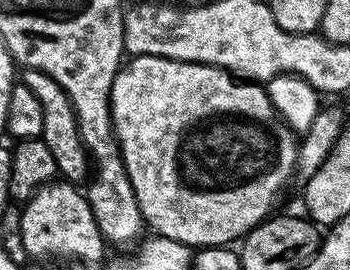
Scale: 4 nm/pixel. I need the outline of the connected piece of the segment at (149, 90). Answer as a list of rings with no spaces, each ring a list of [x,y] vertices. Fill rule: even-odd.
[[[135,56],[117,73],[115,82],[111,86],[109,105],[113,115],[113,129],[121,147],[121,157],[125,163],[127,178],[131,178],[131,186],[135,190],[135,198],[139,202],[141,217],[150,229],[153,228],[152,231],[156,235],[166,236],[175,242],[190,246],[232,245],[244,238],[256,224],[261,224],[264,220],[269,219],[271,213],[276,209],[273,207],[276,206],[281,191],[288,186],[289,179],[294,179],[299,147],[298,137],[293,129],[281,119],[271,98],[260,83],[238,78],[228,72],[226,68],[216,68],[210,64],[183,62],[171,58],[159,58],[158,56]]]

